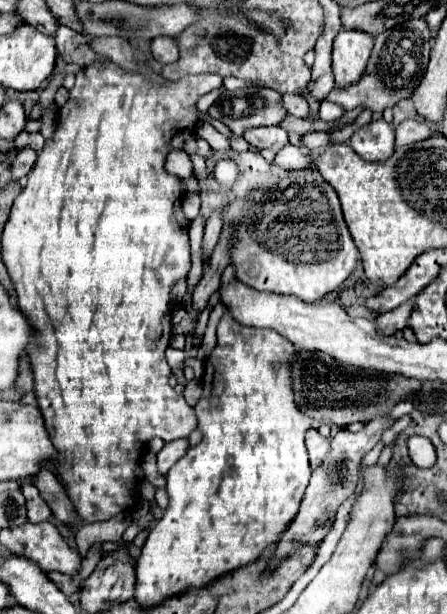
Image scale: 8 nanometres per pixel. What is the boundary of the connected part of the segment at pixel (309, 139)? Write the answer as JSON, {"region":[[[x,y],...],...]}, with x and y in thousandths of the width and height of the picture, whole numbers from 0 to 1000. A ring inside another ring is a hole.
{"region":[[[702,215],[702,218],[680,218],[671,225],[671,231],[676,231],[676,238],[685,238],[694,244],[714,243],[736,235],[738,223],[732,217],[711,218],[711,215]]]}

